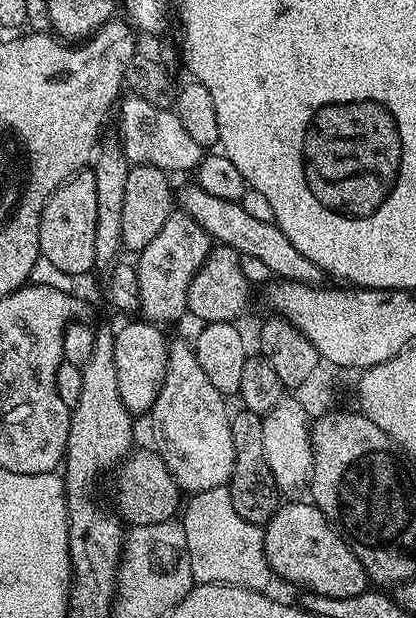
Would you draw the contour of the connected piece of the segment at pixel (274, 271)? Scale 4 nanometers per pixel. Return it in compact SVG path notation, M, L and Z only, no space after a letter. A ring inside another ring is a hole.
M189 182L182 192L180 189L179 208L191 218L195 218L195 222L199 222L199 226L203 226L206 234L218 245L235 249L241 257L247 255L256 257L267 266L267 270L274 277L294 280L302 285L317 286L322 283L321 268L315 266L311 258L303 258L303 254L299 254L299 250L291 246L287 234L283 234L283 230L279 230L277 224L263 222L254 218L252 214L247 214L247 210L243 210L243 206L238 201L215 198L213 194L207 194L207 190L200 188L196 182Z

